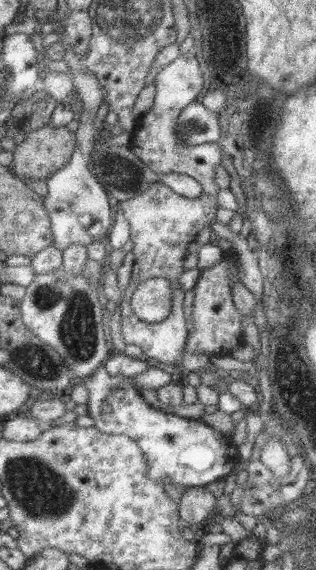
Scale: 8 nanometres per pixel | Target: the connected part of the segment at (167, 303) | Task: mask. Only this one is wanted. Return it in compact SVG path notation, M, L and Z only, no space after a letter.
M150 278L135 289L131 299L135 314L147 324L161 323L173 308L173 291L166 278Z

